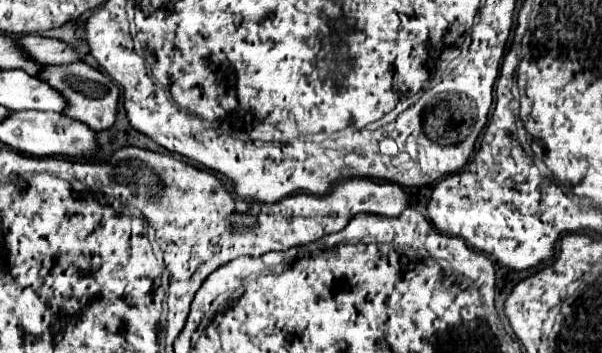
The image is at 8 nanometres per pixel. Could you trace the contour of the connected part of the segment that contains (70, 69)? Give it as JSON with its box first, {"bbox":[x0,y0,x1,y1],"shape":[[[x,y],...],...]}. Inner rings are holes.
{"bbox":[42,61,118,131],"shape":[[[80,61],[72,65],[50,65],[48,71],[42,73],[42,79],[56,87],[68,99],[68,117],[84,121],[96,131],[106,131],[114,127],[118,115],[118,87],[108,75]]]}

